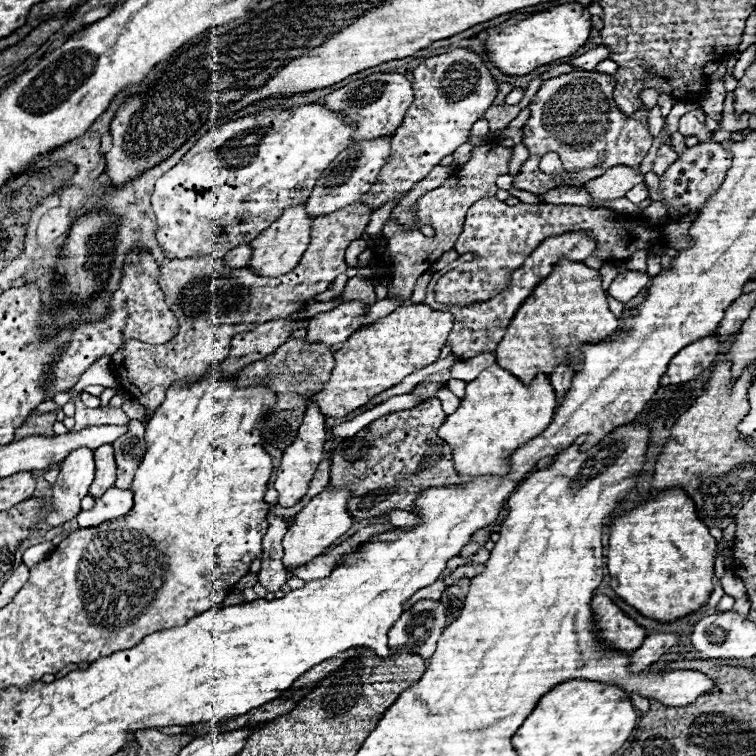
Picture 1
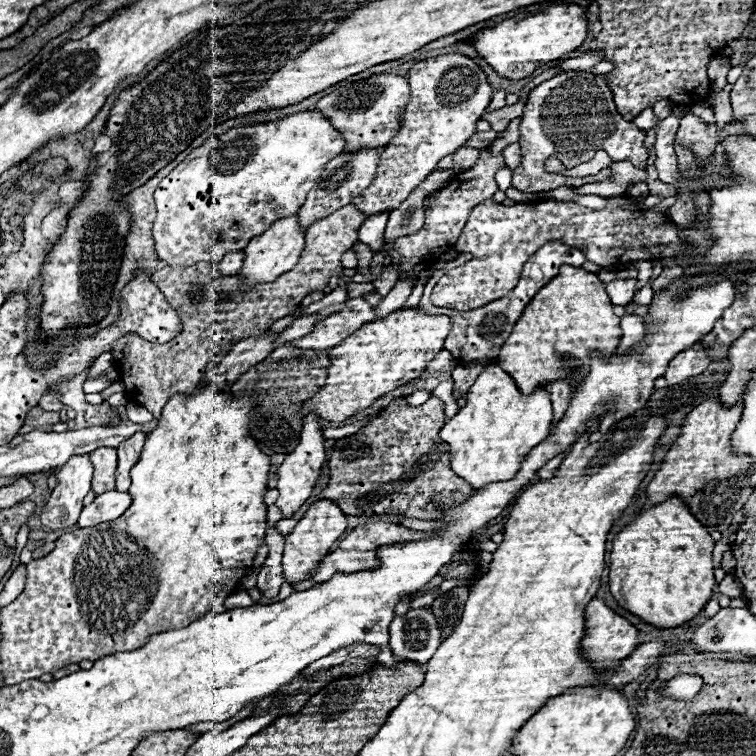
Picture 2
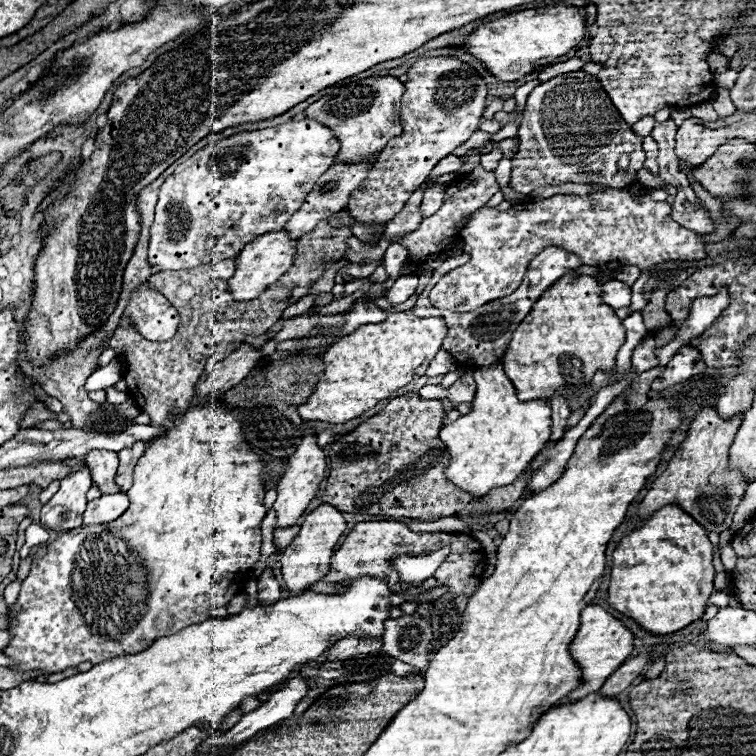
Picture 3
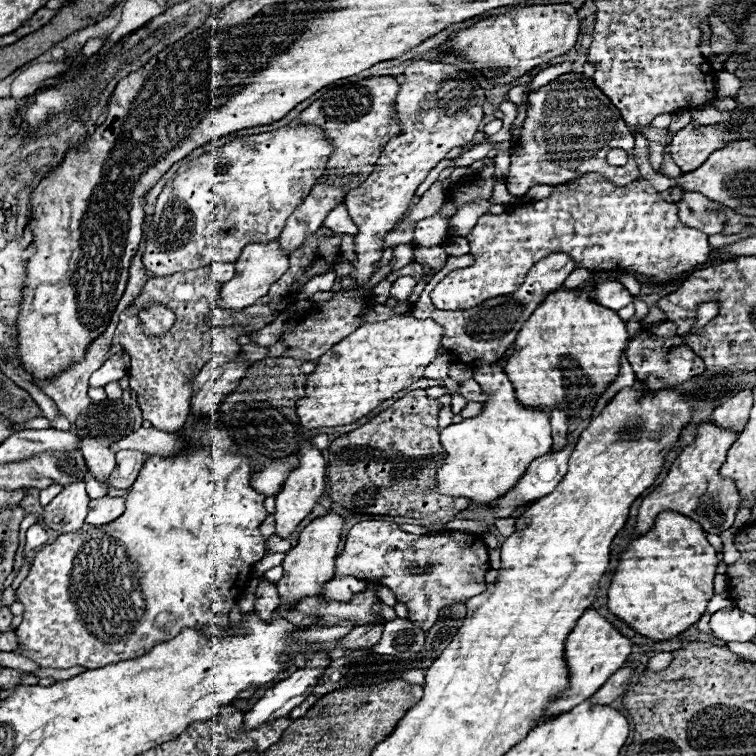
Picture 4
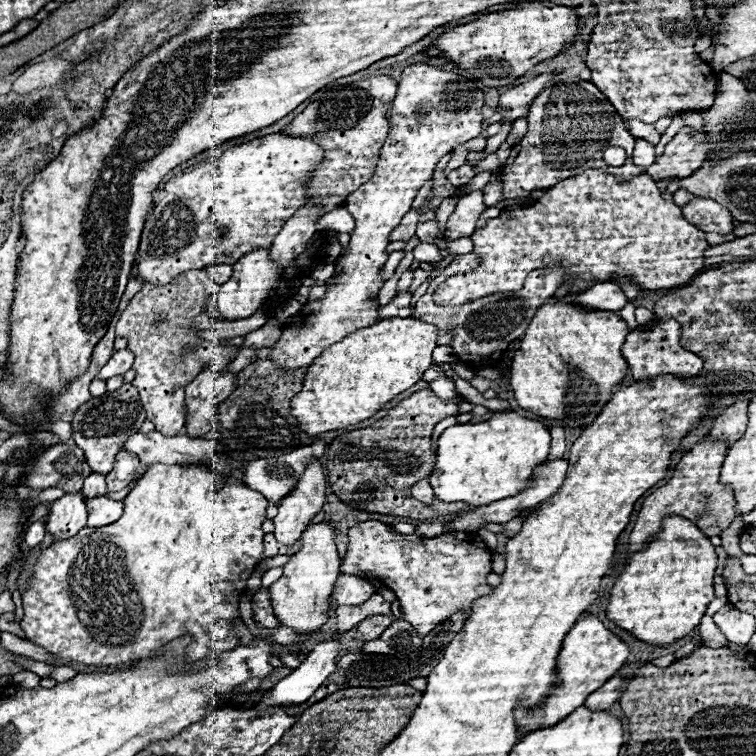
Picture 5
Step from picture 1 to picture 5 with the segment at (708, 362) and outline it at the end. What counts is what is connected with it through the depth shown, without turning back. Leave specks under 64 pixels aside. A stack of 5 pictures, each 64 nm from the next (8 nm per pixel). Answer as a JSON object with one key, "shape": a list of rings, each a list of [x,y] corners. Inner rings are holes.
{"shape":[[[666,320],[666,322],[648,322],[646,326],[638,326],[630,330],[626,336],[626,342],[622,346],[622,356],[628,360],[630,374],[634,380],[644,380],[648,376],[658,376],[658,374],[676,374],[676,376],[696,376],[702,370],[702,360],[696,354],[690,354],[680,345],[681,329],[676,320]]]}

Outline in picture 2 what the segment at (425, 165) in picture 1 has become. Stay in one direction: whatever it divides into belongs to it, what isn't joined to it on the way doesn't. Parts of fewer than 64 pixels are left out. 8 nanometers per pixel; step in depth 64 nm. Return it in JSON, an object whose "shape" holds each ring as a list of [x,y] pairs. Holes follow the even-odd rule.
{"shape":[[[444,54],[416,62],[408,72],[408,84],[410,100],[402,114],[402,128],[398,136],[384,146],[372,184],[352,200],[352,206],[366,218],[396,210],[410,192],[436,170],[444,156],[464,146],[476,132],[476,122],[492,100],[492,88],[486,82],[486,74],[474,60],[462,54]]]}

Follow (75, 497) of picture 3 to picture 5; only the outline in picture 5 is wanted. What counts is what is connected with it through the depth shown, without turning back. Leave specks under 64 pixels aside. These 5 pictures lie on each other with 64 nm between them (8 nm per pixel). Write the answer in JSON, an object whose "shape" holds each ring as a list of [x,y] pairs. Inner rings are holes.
{"shape":[[[70,492],[56,500],[46,522],[54,540],[68,540],[86,526],[86,498],[82,492]]]}

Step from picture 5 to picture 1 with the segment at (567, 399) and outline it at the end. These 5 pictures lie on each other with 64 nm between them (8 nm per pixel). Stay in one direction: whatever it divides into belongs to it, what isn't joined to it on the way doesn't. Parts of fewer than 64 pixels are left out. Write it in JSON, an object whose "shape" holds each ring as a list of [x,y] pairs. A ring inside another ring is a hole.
{"shape":[[[560,260],[554,272],[534,288],[512,318],[504,340],[498,344],[496,362],[524,382],[524,386],[530,386],[538,374],[550,376],[560,364],[584,364],[580,348],[584,344],[608,342],[618,326],[618,318],[608,308],[598,270],[582,262]]]}

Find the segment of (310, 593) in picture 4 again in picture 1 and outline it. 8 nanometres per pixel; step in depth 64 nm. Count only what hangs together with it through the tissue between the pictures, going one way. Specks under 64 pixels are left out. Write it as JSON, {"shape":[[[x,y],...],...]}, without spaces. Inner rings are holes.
{"shape":[[[324,488],[324,492],[320,492],[318,496],[314,496],[308,502],[308,506],[296,516],[294,524],[288,528],[288,532],[286,532],[284,540],[282,540],[286,570],[306,566],[308,562],[312,562],[314,558],[324,554],[324,550],[328,546],[332,546],[340,536],[344,536],[348,532],[348,528],[352,524],[350,514],[346,510],[348,498],[350,498],[348,490],[330,490],[330,488]]]}

